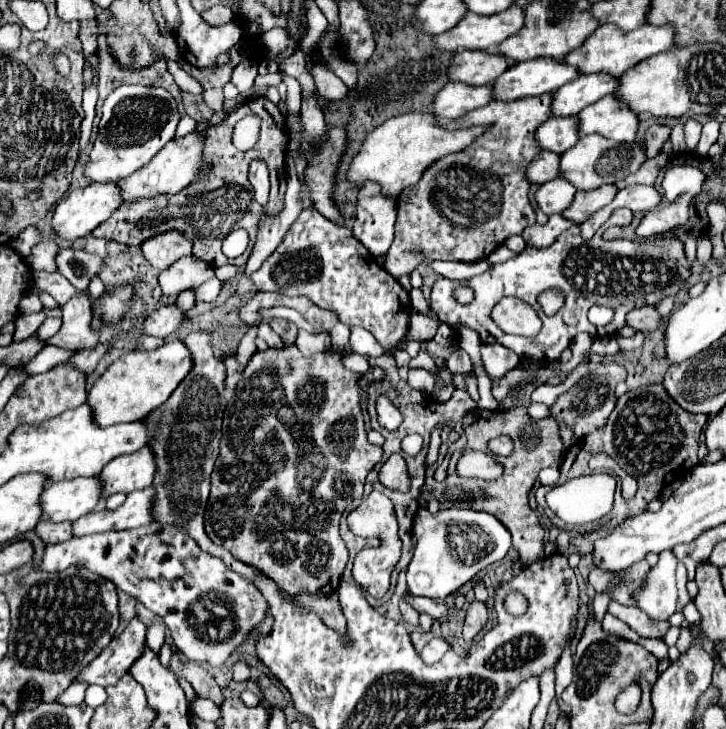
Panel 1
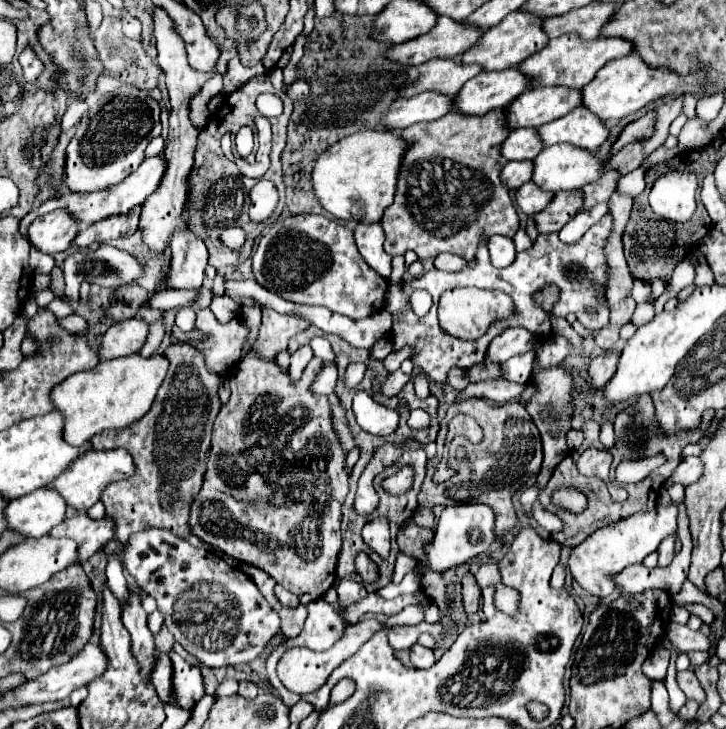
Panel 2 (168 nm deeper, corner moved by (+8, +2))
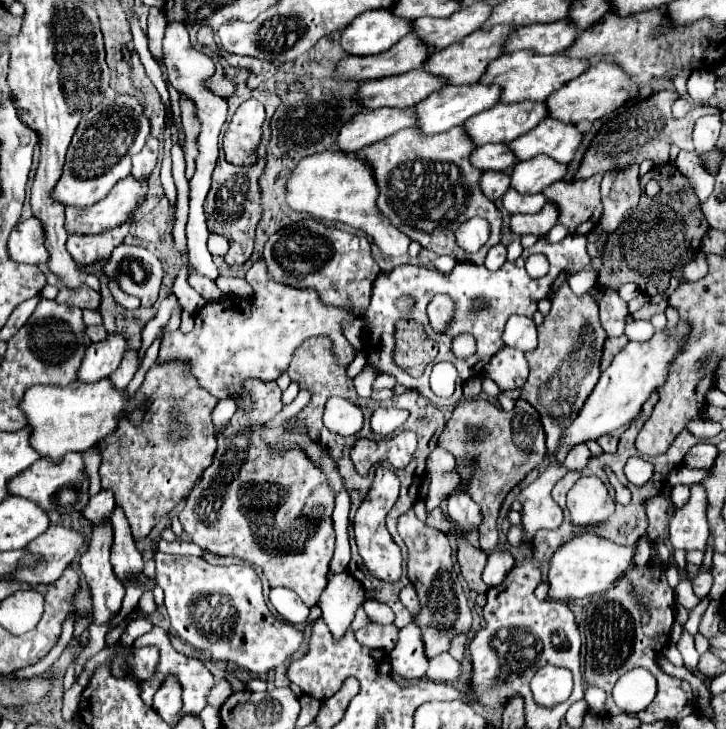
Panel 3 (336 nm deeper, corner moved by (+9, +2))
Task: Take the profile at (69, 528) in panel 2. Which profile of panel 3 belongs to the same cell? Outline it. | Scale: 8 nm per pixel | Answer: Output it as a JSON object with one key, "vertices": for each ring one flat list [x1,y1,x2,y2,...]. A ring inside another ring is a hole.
{"vertices":[[51,525,43,535,33,539,27,547,31,553,41,553,43,561,37,561,35,567,19,571,17,577,11,581,29,585,53,583,75,561,81,547,83,547,83,533,71,527]]}

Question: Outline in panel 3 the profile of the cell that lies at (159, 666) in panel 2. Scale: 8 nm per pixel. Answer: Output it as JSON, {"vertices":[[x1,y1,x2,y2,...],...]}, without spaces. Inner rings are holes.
{"vertices":[[157,647,133,648,127,657,117,657,111,663,111,672,117,677,131,674,145,681,153,677,157,659,159,659]]}

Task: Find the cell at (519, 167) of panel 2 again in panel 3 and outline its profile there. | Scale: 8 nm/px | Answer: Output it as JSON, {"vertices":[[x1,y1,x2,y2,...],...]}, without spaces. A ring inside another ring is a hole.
{"vertices":[[485,171,481,177,481,189,491,201,497,201,509,189,509,175,501,171]]}

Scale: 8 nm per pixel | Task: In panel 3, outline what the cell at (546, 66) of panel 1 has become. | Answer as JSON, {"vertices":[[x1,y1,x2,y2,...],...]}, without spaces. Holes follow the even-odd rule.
{"vertices":[[473,83,473,85,461,85,461,87,445,87,433,95,429,95,425,101,417,103,417,125,425,135,437,135,443,131,449,131,451,127,463,125,465,119,487,111,489,107,497,105,501,99,501,87,497,85,483,85,483,83]]}

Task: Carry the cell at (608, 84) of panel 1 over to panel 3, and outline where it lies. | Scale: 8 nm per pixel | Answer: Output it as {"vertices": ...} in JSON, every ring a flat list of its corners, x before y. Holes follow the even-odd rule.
{"vertices":[[497,103,467,119,463,127,475,145,509,143,537,127,545,117,545,103]]}

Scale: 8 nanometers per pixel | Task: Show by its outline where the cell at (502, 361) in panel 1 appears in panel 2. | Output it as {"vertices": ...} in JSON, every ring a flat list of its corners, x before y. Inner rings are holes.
{"vertices":[[508,327,502,335,498,335,490,343,486,359,494,363,504,363,514,355,522,355,530,349,536,349,536,345,538,345,536,337,530,335,530,331,526,331,524,327]]}

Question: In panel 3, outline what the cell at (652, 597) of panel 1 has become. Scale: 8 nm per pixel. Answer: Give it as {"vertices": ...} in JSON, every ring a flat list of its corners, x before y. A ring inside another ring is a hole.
{"vertices":[[701,485,691,487,691,499,687,505,675,511,671,521,671,549,701,549,709,537,709,525,705,519,705,491]]}

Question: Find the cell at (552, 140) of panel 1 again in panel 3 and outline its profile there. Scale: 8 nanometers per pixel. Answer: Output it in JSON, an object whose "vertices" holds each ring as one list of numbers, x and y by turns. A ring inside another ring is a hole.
{"vertices":[[491,143,477,147,471,153,471,163,481,171,507,171,515,165,515,159,505,143]]}

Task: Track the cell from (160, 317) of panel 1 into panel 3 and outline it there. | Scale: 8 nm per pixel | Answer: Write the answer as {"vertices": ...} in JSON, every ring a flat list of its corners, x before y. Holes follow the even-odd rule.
{"vertices":[[109,333,107,339,91,343,91,347,85,351,77,379,93,383,103,377,109,377,119,367,127,349,129,343,123,333]]}

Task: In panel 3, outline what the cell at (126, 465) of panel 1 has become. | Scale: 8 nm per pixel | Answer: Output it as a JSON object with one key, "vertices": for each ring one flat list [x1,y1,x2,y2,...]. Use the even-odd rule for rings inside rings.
{"vertices":[[69,453,57,463,41,457,37,463,33,463,33,467,25,469,9,483,9,495,21,495,25,499,31,499,47,513,49,511,57,511,61,515,79,513,89,501,89,477,85,471,83,453]]}

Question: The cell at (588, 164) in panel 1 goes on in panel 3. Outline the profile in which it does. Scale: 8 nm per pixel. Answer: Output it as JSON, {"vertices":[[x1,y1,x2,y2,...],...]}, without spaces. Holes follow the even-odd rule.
{"vertices":[[537,155,525,163,517,163,511,173,511,187,519,193,543,193,555,181,561,181,567,173,567,165,549,159,547,155]]}

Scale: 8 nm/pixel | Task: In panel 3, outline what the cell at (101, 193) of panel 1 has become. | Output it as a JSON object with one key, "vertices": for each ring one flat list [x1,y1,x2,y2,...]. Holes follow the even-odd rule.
{"vertices":[[37,217,21,221,9,237,9,255,17,263,47,263,49,251,45,247,45,229]]}

